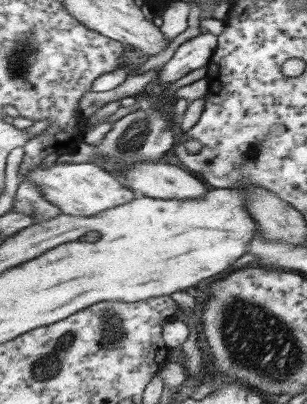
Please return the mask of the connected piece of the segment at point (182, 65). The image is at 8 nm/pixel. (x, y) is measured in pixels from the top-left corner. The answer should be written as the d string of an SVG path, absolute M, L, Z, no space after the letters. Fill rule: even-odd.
M210 32L199 34L182 43L173 53L173 57L162 67L161 84L169 85L184 78L196 68L207 67L218 45L218 36Z

